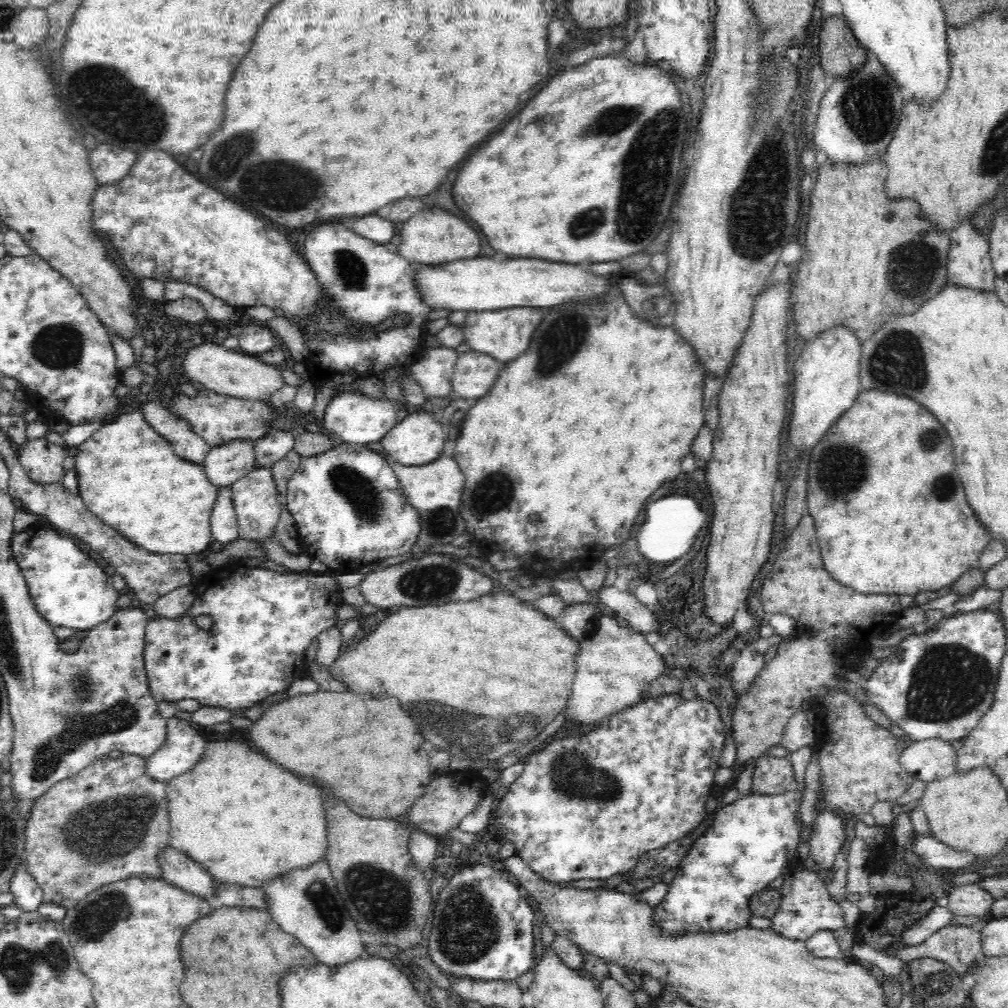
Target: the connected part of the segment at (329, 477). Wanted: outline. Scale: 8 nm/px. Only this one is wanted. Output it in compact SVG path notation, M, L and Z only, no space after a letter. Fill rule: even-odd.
M339 442L316 456L304 457L288 482L285 508L294 519L301 554L320 560L326 564L329 572L350 574L373 562L401 558L410 554L412 546L417 544L420 522L416 510L405 502L404 491L400 490L400 483L396 484L396 474L392 472L390 462L386 462L382 456L385 455L368 452L362 446L350 448L348 444Z

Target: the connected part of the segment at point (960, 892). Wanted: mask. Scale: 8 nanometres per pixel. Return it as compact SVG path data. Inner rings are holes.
M966 884L955 887L949 894L948 910L953 916L984 916L989 918L995 900L992 894L982 889L979 884Z

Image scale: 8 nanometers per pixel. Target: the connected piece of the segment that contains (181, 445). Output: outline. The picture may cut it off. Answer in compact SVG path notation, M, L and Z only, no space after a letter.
M152 397L141 401L140 410L144 420L171 444L176 455L188 462L203 464L211 446L192 431L188 422L170 417L157 407Z

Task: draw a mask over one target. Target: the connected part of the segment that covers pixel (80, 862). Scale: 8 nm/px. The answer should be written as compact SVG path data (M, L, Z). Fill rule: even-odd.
M126 754L115 760L109 757L101 758L75 776L54 784L54 787L34 804L32 818L26 821L24 859L28 871L43 891L44 903L52 903L68 910L76 906L87 894L103 888L106 884L126 880L128 876L162 879L156 848L160 848L160 844L170 844L169 811L168 806L164 804L167 784L149 779L145 772L145 762L140 756ZM106 846L108 878L90 878L96 876L96 872L92 874L94 868L102 868L102 864L106 864Z

